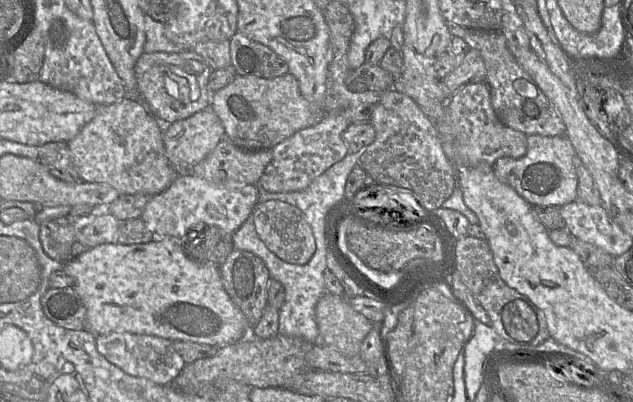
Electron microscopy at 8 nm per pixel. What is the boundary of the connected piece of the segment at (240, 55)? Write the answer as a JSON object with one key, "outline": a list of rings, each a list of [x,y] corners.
{"outline":[[[238,31],[230,39],[230,55],[237,76],[272,79],[289,73],[287,63],[272,49]]]}

